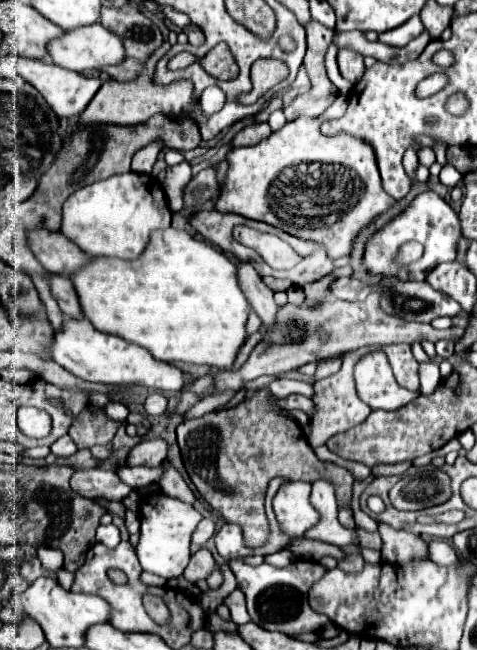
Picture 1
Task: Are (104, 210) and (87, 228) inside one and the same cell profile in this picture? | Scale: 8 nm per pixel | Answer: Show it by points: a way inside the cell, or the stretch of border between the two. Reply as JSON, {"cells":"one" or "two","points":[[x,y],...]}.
{"cells":"one","points":[[100,223]]}

